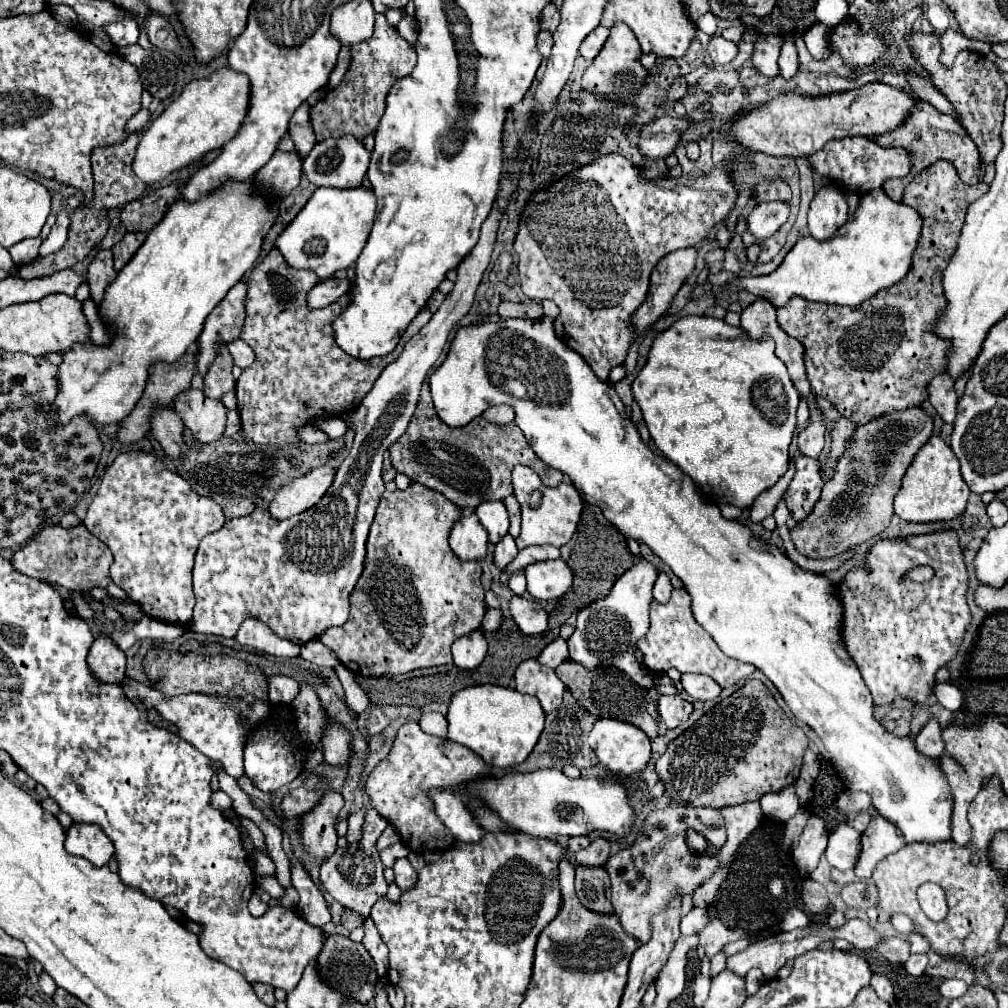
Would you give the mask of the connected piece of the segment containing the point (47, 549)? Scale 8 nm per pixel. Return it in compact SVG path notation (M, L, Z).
M77 524L69 530L63 526L43 528L39 536L31 538L25 546L21 546L13 554L11 564L21 574L41 578L57 586L63 586L67 590L75 590L83 594L95 586L107 588L113 582L109 576L109 568L113 564L111 550L95 534L91 534L83 524Z

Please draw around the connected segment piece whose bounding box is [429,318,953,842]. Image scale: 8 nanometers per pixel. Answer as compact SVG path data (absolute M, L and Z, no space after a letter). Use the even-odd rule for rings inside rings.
M513 318L461 326L445 362L431 374L429 386L433 406L449 426L465 426L497 404L511 406L517 414L515 422L533 452L551 468L567 474L583 500L599 506L603 516L627 538L647 542L673 574L681 578L685 590L691 594L695 620L713 636L717 646L729 658L753 664L775 684L791 712L801 722L807 722L823 740L847 788L867 792L879 814L901 830L905 842L939 842L951 838L949 818L953 800L939 762L917 754L911 738L891 736L873 718L871 692L841 642L843 614L833 584L819 574L801 570L775 546L755 538L747 526L723 518L717 504L711 504L699 494L687 474L665 458L655 456L637 436L637 428L627 420L625 406L613 386L601 382L589 364L555 336L551 318Z

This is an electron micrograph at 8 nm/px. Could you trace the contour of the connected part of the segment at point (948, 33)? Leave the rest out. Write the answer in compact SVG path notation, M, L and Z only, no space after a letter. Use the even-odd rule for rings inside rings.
M945 30L941 34L941 44L943 44L943 56L941 56L943 66L951 66L955 54L961 52L961 50L979 52L979 54L989 54L991 52L991 44L965 38L961 32L955 32L955 30Z

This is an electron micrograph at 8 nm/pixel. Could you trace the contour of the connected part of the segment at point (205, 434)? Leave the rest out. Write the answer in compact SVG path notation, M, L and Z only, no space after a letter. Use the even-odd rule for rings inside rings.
M187 390L173 402L175 412L199 442L215 442L223 436L227 408L221 400L207 398L201 390Z

